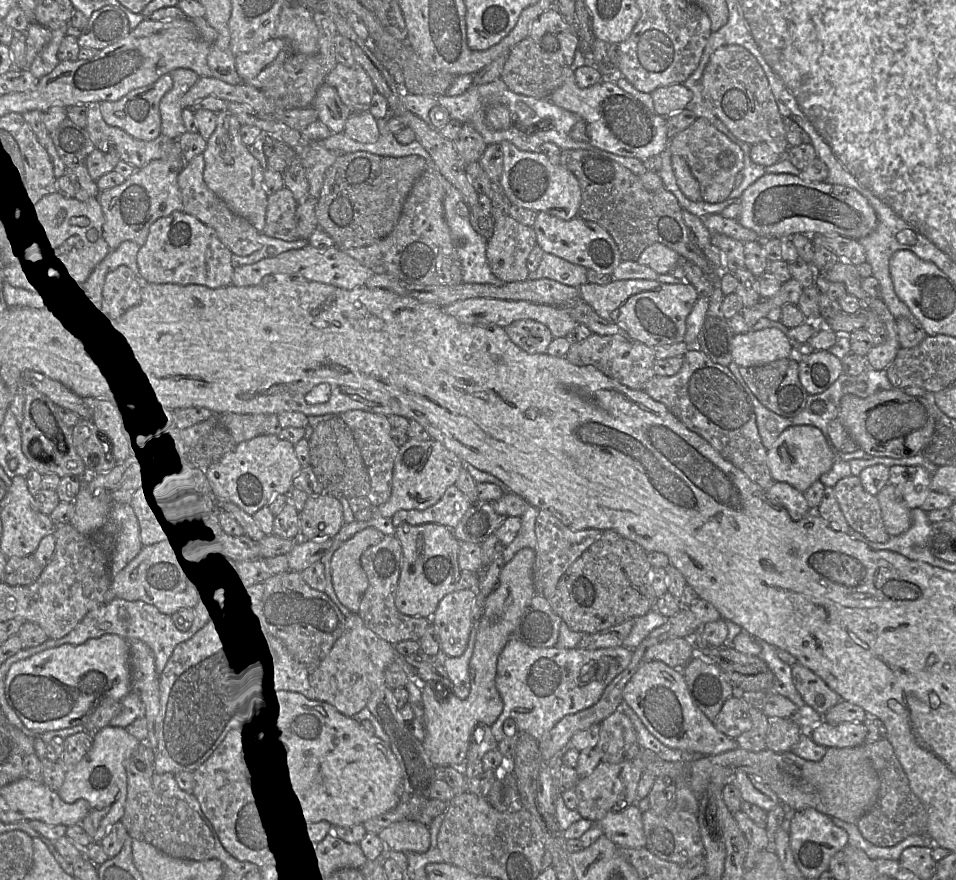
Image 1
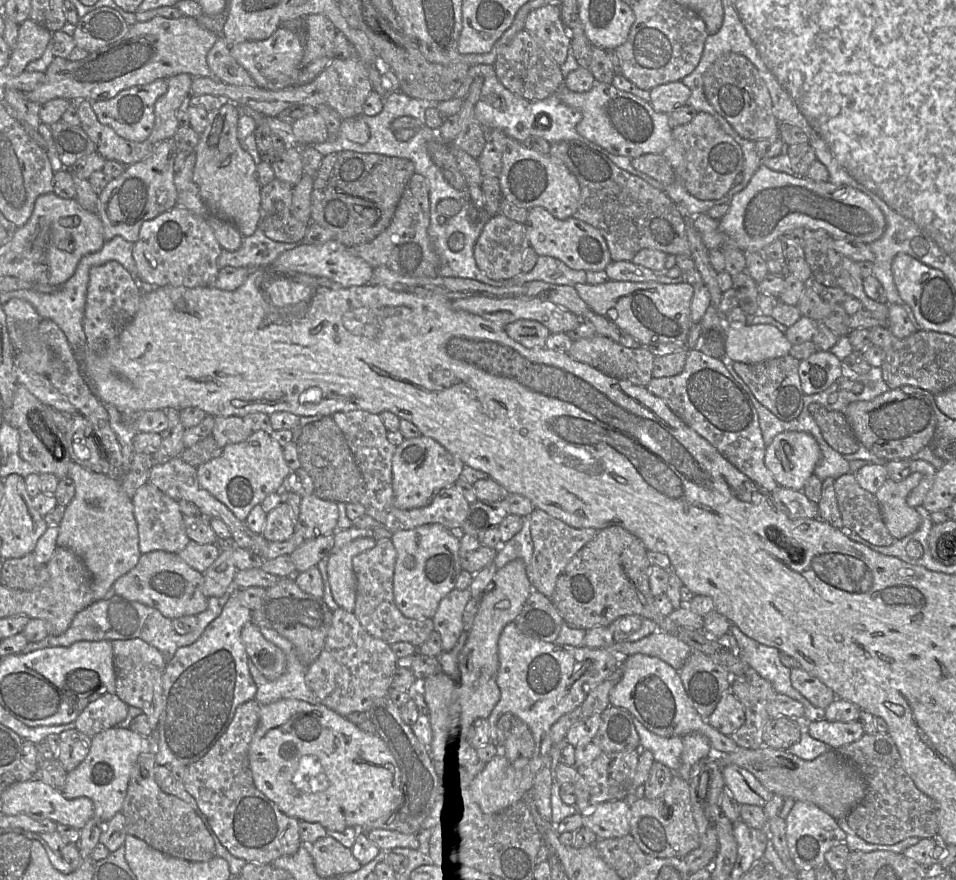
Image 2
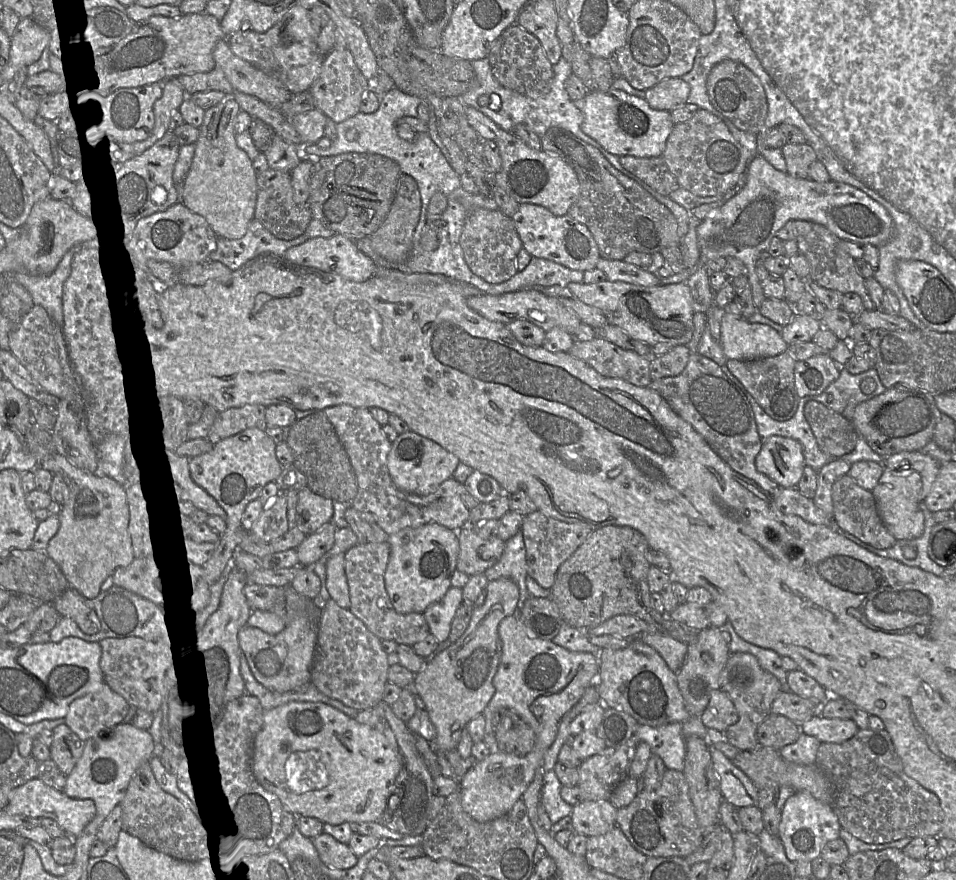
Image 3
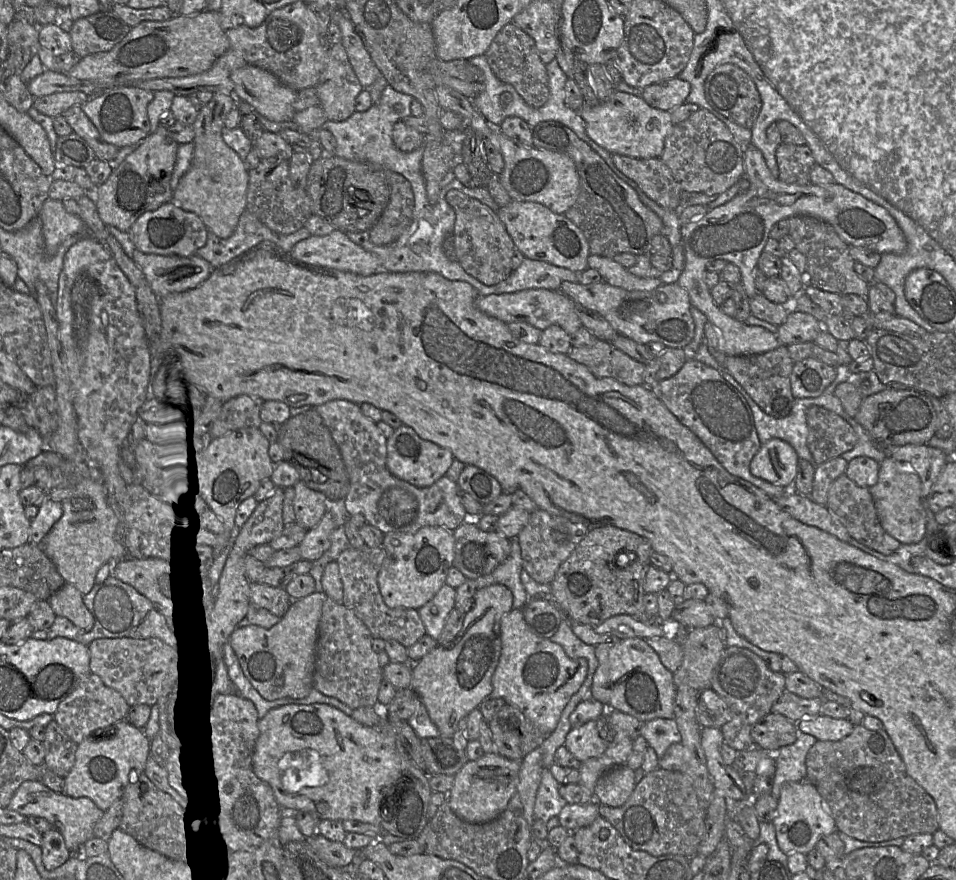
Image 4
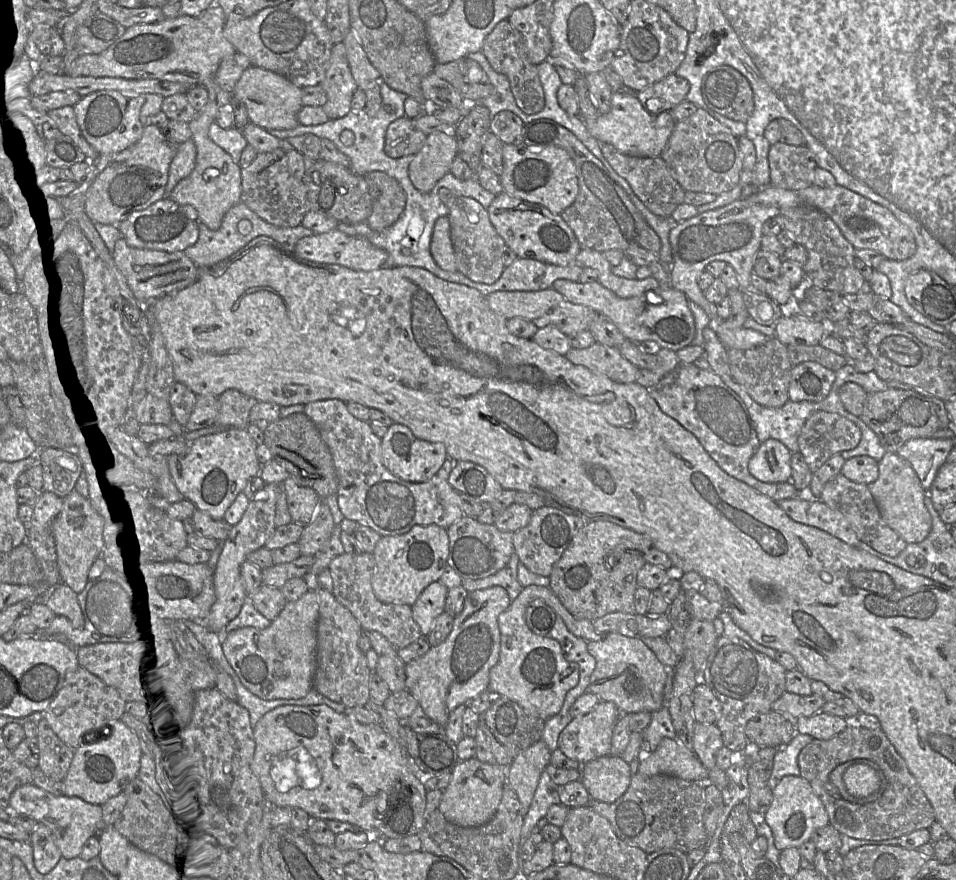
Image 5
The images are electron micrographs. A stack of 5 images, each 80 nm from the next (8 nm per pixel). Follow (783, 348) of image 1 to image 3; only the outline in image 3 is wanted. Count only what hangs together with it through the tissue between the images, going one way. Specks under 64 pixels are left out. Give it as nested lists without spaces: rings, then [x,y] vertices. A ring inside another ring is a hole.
[[[725,311],[721,317],[720,343],[728,359],[756,360],[772,357],[788,350],[781,334],[761,323],[749,323],[741,316]]]

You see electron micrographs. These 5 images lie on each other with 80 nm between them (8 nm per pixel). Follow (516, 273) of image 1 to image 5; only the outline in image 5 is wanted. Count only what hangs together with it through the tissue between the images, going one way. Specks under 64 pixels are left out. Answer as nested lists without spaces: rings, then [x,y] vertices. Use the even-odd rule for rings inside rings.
[[[440,188],[438,195],[449,209],[450,236],[457,271],[478,283],[496,282],[505,268],[502,254],[507,246],[492,225],[487,208],[475,199],[458,195],[447,188]]]

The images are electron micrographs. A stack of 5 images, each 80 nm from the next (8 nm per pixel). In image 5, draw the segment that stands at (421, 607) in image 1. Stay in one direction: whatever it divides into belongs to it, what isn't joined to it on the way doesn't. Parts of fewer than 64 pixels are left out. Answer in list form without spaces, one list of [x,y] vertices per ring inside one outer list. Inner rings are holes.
[[[415,525],[405,534],[381,537],[372,552],[375,567],[371,585],[375,596],[385,604],[412,606],[421,592],[444,573],[448,553],[447,530],[438,525]]]

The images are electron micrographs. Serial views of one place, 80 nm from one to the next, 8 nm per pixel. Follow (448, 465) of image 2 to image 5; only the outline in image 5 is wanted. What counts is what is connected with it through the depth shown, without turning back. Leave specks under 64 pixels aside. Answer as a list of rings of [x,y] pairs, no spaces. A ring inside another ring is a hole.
[[[395,422],[381,438],[381,453],[383,465],[396,477],[411,483],[430,480],[448,457],[444,444],[419,439],[406,425]]]

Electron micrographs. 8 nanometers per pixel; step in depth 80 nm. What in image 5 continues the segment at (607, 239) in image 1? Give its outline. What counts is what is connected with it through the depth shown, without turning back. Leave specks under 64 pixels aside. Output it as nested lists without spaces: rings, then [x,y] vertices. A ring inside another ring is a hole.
[[[505,191],[494,197],[487,211],[495,230],[503,238],[506,246],[511,249],[518,258],[534,259],[558,266],[578,265],[576,263],[576,256],[581,246],[572,229],[559,214],[553,214],[542,205],[513,197]]]

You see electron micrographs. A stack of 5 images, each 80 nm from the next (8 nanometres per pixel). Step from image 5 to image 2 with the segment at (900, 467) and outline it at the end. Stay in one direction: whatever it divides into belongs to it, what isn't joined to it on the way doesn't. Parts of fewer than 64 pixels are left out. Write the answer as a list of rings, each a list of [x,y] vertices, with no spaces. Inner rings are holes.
[[[919,472],[901,481],[887,478],[875,493],[883,521],[895,540],[912,534],[921,524],[920,514],[907,504],[907,496],[920,483],[921,478]]]

